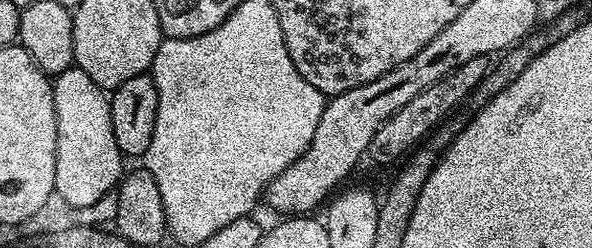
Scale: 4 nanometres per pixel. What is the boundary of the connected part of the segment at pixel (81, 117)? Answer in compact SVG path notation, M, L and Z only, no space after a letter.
M72 65L70 69L55 75L52 82L54 96L54 116L56 117L56 171L54 172L55 197L61 198L68 208L84 208L95 204L102 196L115 191L125 173L125 155L118 148L118 140L114 140L114 124L110 120L109 95L86 72Z

